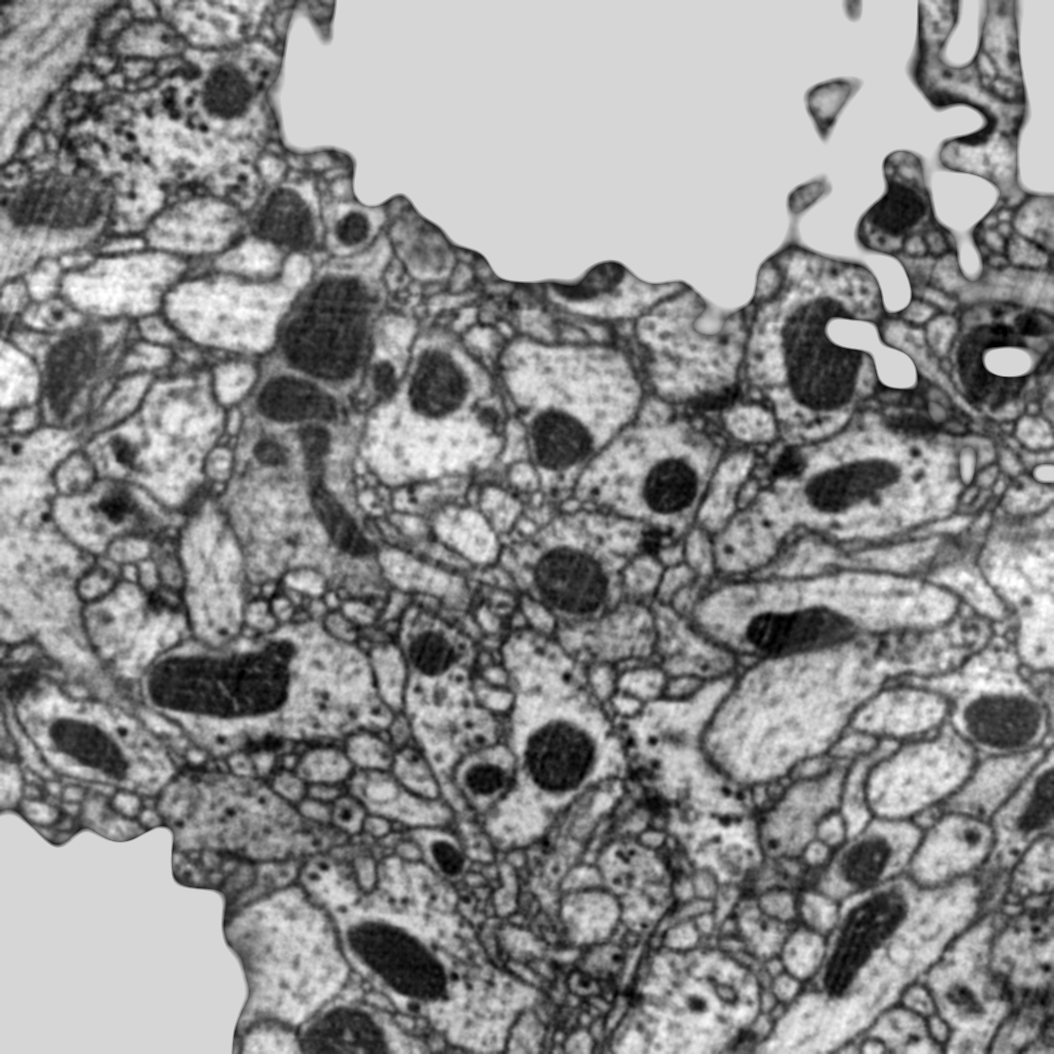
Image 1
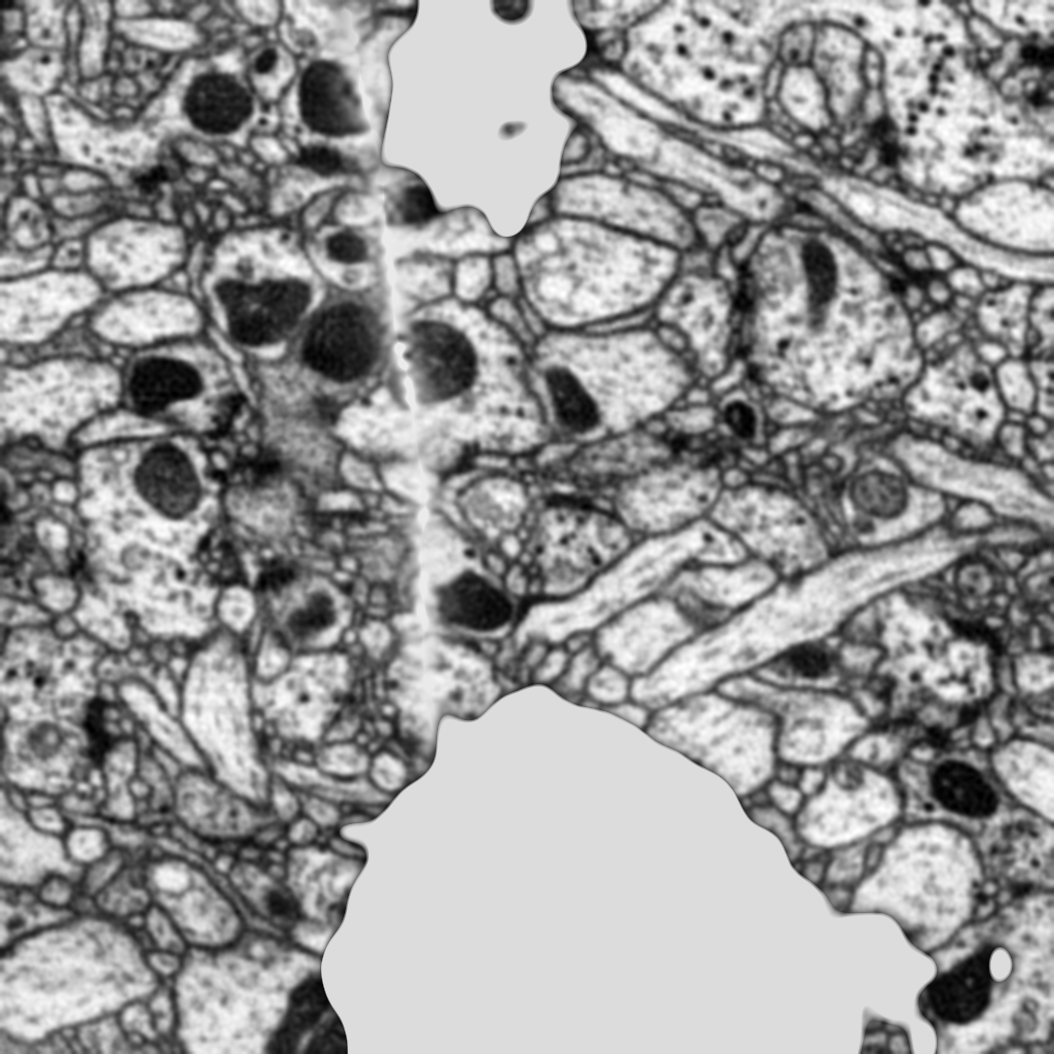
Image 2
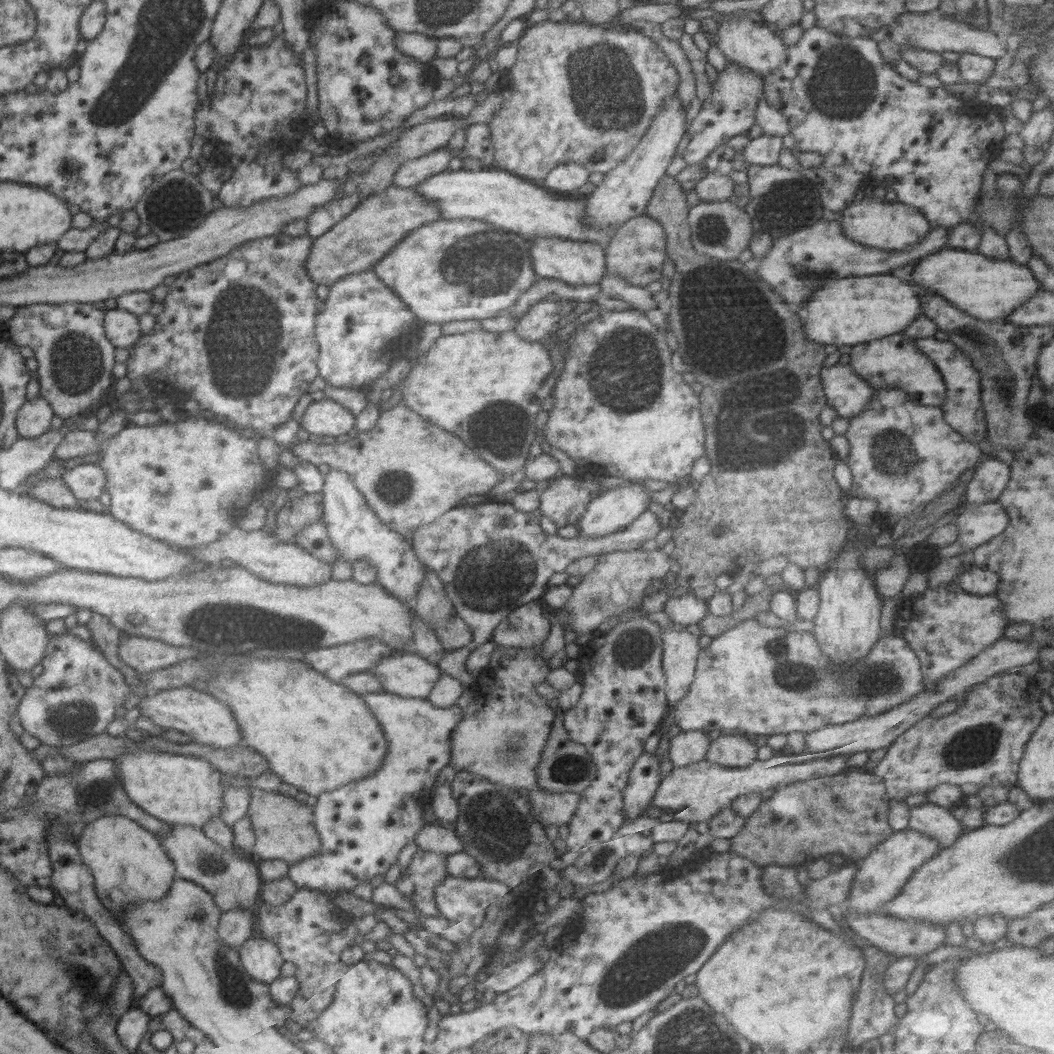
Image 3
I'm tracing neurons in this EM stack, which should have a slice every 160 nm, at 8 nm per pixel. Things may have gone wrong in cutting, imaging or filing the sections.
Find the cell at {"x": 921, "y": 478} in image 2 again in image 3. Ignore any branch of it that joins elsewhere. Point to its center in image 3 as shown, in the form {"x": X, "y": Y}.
{"x": 87, "y": 482}

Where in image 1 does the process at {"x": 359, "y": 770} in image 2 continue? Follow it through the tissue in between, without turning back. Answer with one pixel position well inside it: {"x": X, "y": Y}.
{"x": 329, "y": 765}

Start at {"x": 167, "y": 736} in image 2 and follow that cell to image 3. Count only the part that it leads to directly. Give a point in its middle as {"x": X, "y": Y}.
{"x": 702, "y": 787}

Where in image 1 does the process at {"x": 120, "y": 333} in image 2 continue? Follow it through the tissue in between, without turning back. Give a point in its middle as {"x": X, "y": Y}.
{"x": 227, "y": 312}

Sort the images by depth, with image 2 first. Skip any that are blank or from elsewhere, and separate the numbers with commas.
2, 3, 1

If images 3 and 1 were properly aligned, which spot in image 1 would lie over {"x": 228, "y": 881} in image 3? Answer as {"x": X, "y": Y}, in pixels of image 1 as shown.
{"x": 836, "y": 886}

